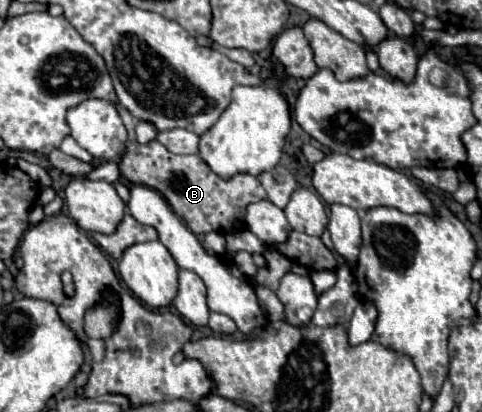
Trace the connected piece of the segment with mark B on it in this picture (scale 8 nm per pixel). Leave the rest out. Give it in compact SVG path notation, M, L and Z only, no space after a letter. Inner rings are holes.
M115 102L119 116L129 132L129 142L127 142L127 152L123 154L119 168L121 174L131 182L131 184L145 184L165 196L173 212L191 228L193 234L209 234L213 230L239 230L245 228L245 208L251 202L263 200L265 190L261 188L261 182L251 176L251 174L235 174L229 180L223 180L217 176L201 156L191 154L191 156L179 156L171 154L163 144L157 140L141 146L135 140L135 118L119 104Z

